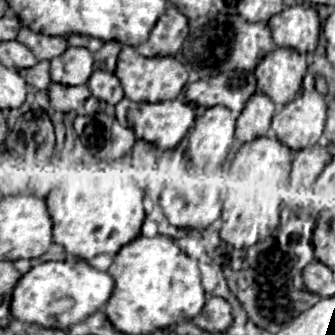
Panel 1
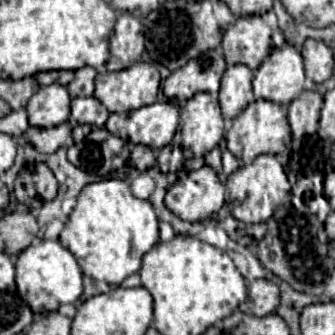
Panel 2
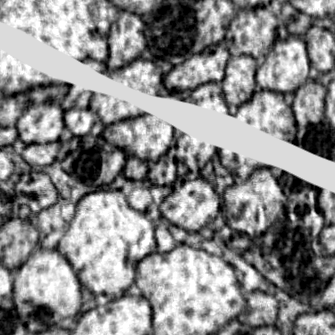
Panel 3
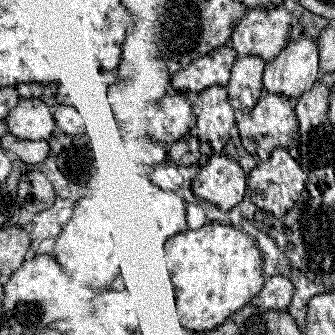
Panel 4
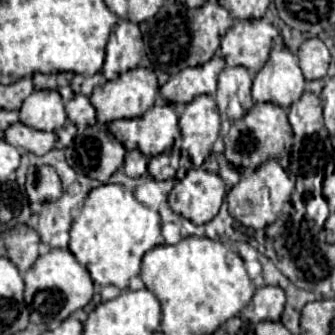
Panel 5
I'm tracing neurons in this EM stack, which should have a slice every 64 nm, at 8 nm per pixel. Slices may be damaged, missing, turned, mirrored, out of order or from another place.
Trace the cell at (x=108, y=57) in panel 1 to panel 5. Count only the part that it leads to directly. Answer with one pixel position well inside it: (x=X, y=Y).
(x=82, y=85)

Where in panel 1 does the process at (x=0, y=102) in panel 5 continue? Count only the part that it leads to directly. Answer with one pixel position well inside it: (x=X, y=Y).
(x=44, y=48)

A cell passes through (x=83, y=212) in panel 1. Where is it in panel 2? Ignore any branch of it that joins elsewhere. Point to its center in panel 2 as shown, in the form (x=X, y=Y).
(x=109, y=231)

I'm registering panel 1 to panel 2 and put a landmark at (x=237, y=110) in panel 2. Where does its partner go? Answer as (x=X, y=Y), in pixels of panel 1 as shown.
(x=249, y=138)

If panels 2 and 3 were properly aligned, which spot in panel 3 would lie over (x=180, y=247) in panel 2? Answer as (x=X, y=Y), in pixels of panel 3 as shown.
(x=176, y=255)

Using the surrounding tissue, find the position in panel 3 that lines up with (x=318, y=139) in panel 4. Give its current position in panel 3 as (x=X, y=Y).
(x=315, y=136)

